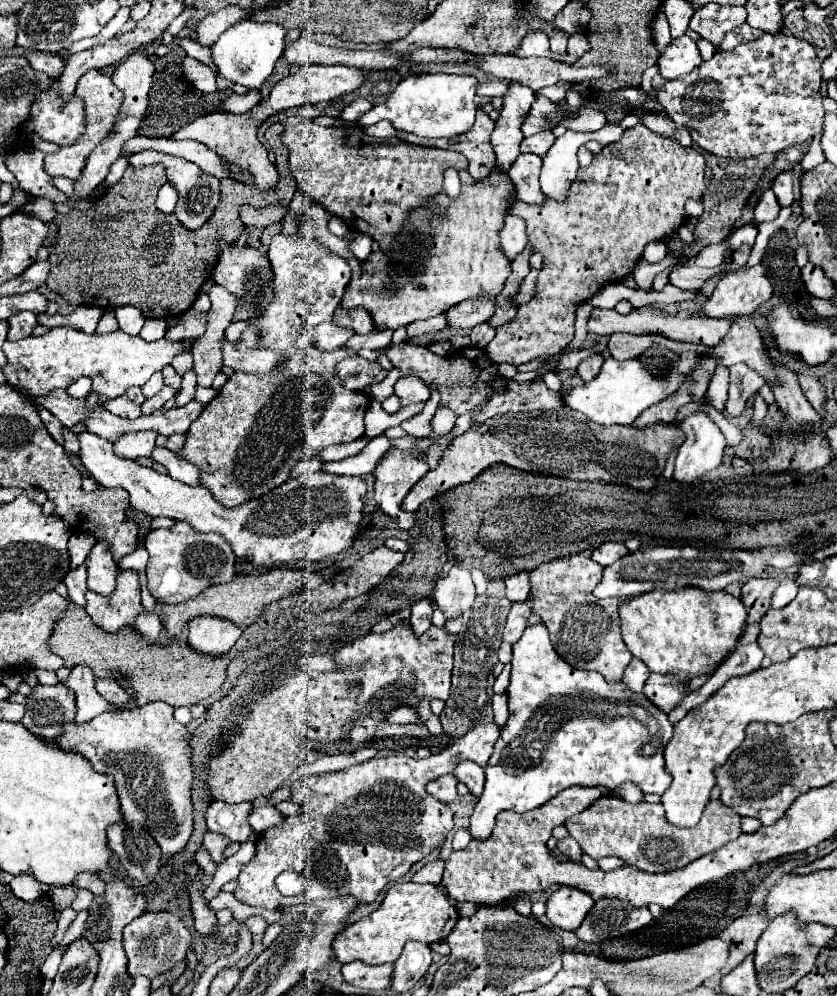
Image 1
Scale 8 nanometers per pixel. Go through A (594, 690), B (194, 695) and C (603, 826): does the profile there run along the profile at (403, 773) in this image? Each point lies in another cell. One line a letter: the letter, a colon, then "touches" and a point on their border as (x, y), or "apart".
A: touches (493, 748)
B: apart
C: apart

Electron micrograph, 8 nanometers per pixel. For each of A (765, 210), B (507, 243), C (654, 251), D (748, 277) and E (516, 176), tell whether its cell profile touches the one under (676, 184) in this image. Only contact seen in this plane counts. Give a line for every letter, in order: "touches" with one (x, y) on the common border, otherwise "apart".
A: apart
B: touches (524, 222)
C: touches (649, 242)
D: apart
E: touches (529, 202)

